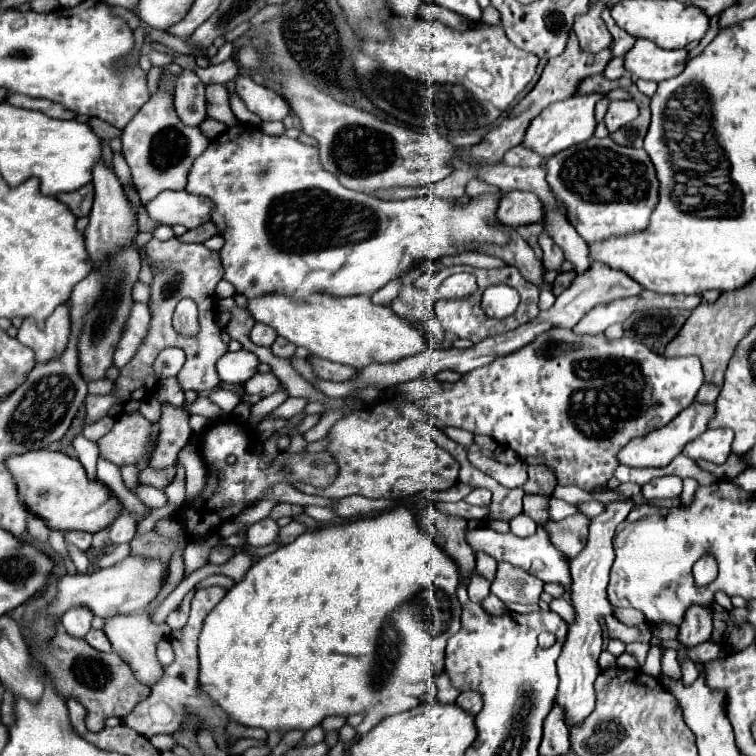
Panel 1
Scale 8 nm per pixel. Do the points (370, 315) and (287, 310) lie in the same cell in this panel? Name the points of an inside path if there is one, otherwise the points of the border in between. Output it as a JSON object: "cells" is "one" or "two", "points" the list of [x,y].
{"cells":"one","points":[[363,319],[324,325]]}

